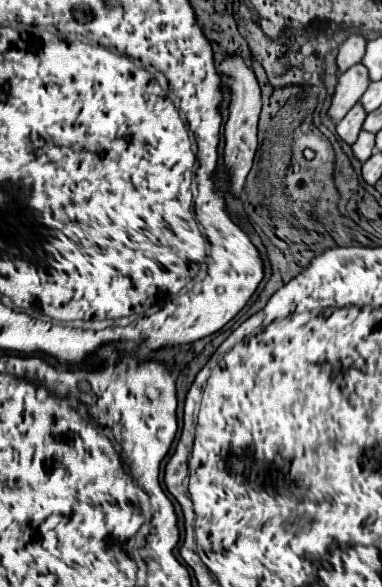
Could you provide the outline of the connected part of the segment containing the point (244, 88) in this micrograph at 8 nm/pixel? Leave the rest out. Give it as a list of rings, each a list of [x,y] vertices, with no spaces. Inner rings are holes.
[[[239,56],[225,58],[223,64],[219,66],[219,70],[233,80],[231,82],[233,100],[229,106],[229,120],[225,124],[225,166],[231,174],[231,192],[235,196],[239,196],[243,190],[245,178],[251,170],[255,150],[257,150],[257,120],[259,120],[259,112],[261,112],[261,90],[259,90],[253,70]]]

